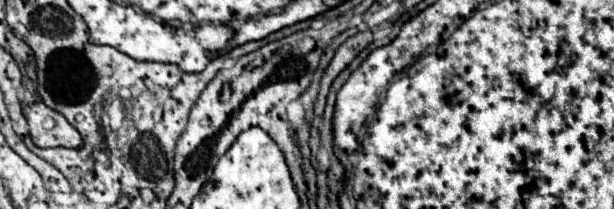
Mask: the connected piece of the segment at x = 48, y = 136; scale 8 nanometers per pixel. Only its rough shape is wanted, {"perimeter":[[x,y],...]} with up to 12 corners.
{"perimeter":[[23,113],[37,147],[83,145],[67,119],[49,113]]}

